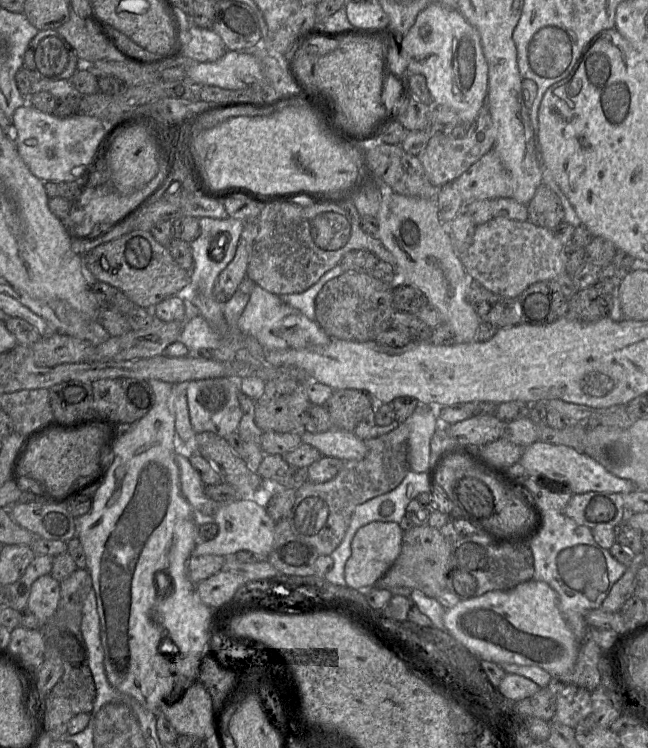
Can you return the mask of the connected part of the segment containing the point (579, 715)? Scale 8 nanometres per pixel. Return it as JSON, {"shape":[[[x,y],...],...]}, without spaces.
{"shape":[[[554,677],[548,684],[548,689],[554,690],[556,697],[556,713],[554,715],[554,721],[560,722],[571,728],[575,728],[581,721],[586,719],[592,712],[592,700],[591,692],[585,688],[577,686],[573,683],[562,683],[557,681]]]}

